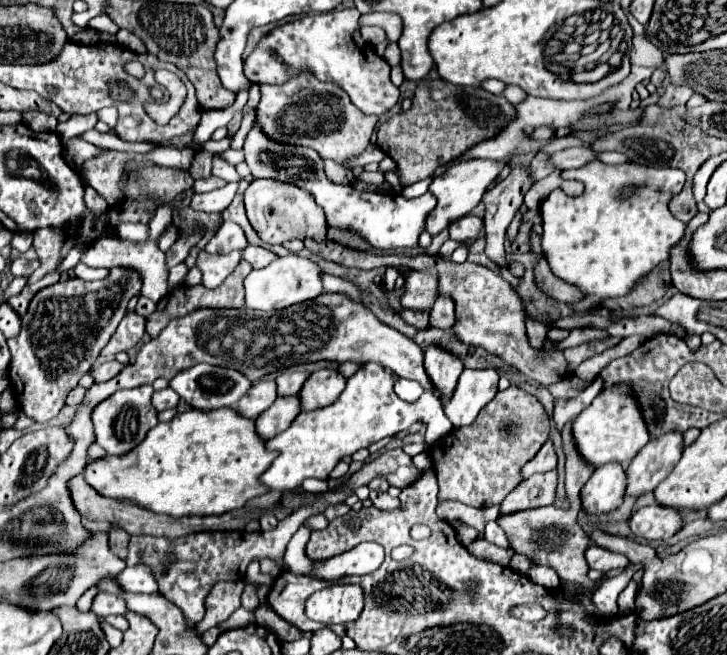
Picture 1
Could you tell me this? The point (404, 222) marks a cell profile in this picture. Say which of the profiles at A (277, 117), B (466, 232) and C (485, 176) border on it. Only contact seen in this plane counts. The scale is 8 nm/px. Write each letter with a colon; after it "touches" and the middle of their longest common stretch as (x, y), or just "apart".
A: touches (285, 142)
B: apart
C: touches (432, 209)

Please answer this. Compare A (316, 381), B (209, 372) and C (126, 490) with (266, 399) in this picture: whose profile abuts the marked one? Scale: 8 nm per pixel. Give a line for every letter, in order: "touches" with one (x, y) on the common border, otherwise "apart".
A: apart
B: touches (243, 395)
C: touches (241, 416)

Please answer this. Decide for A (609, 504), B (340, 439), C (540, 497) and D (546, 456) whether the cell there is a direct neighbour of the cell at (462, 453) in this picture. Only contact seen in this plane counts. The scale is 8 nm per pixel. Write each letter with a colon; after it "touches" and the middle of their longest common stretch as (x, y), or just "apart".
A: apart
B: touches (440, 437)
C: touches (511, 491)
D: touches (530, 459)

